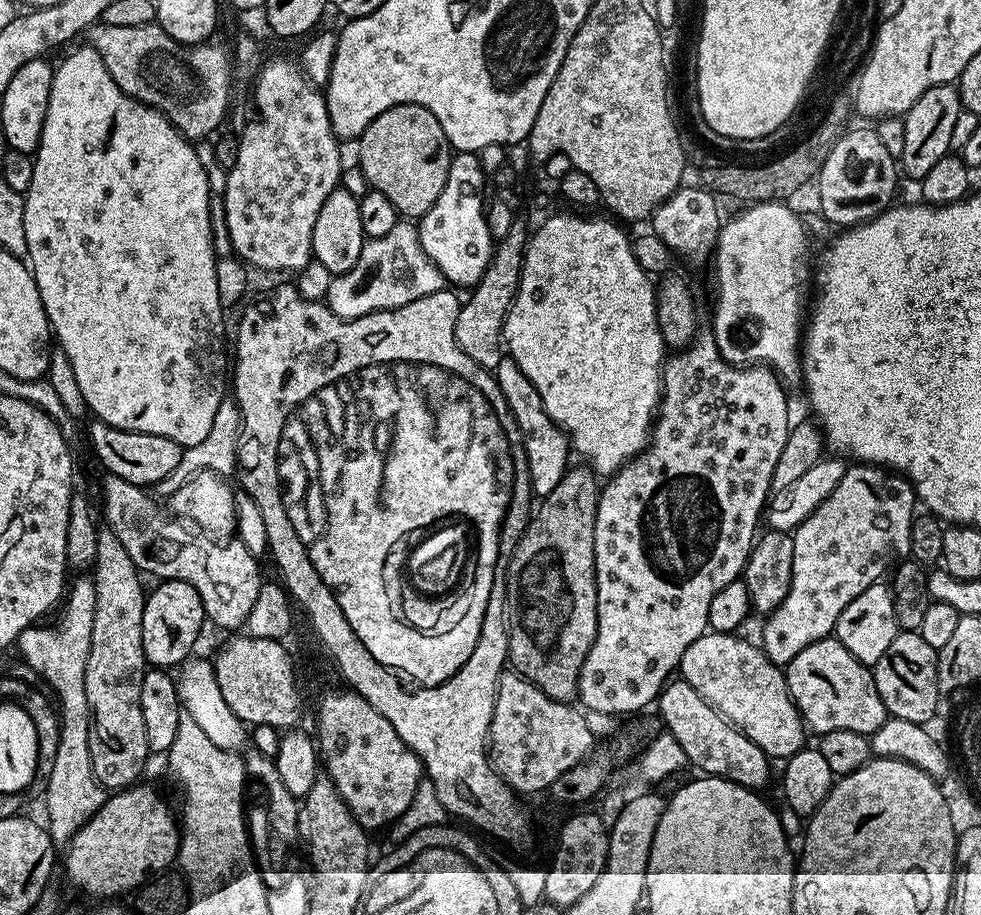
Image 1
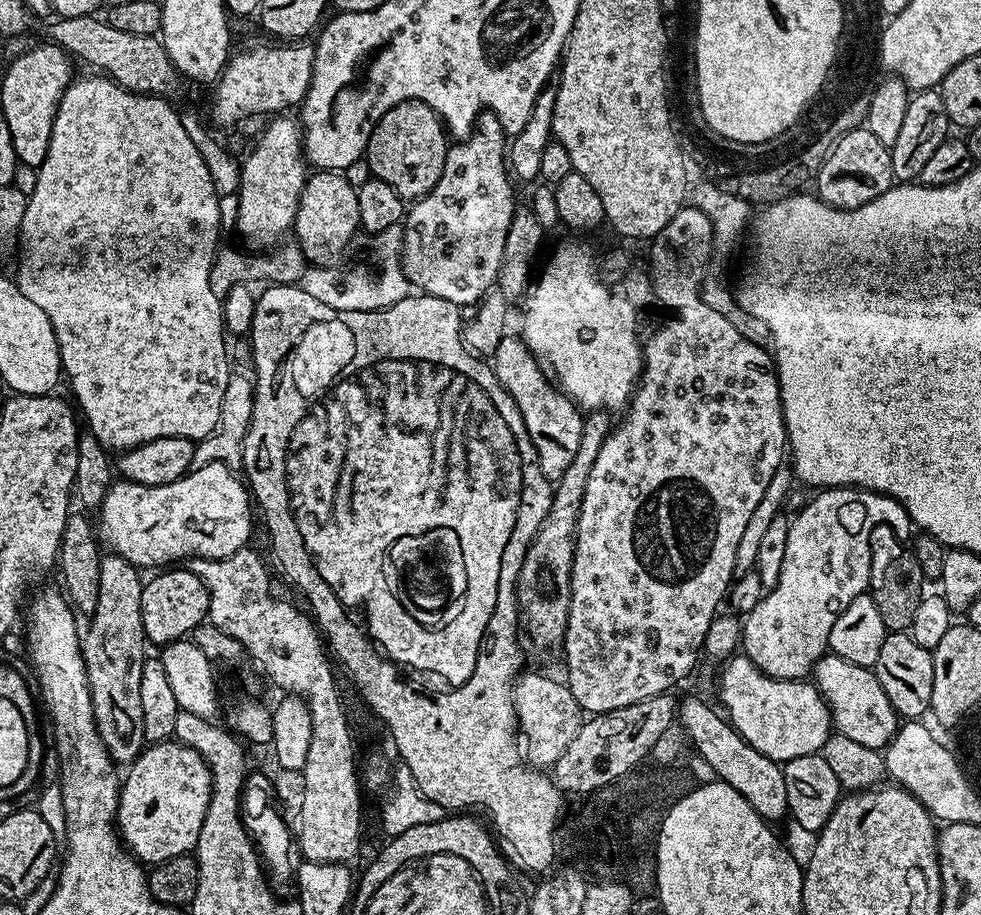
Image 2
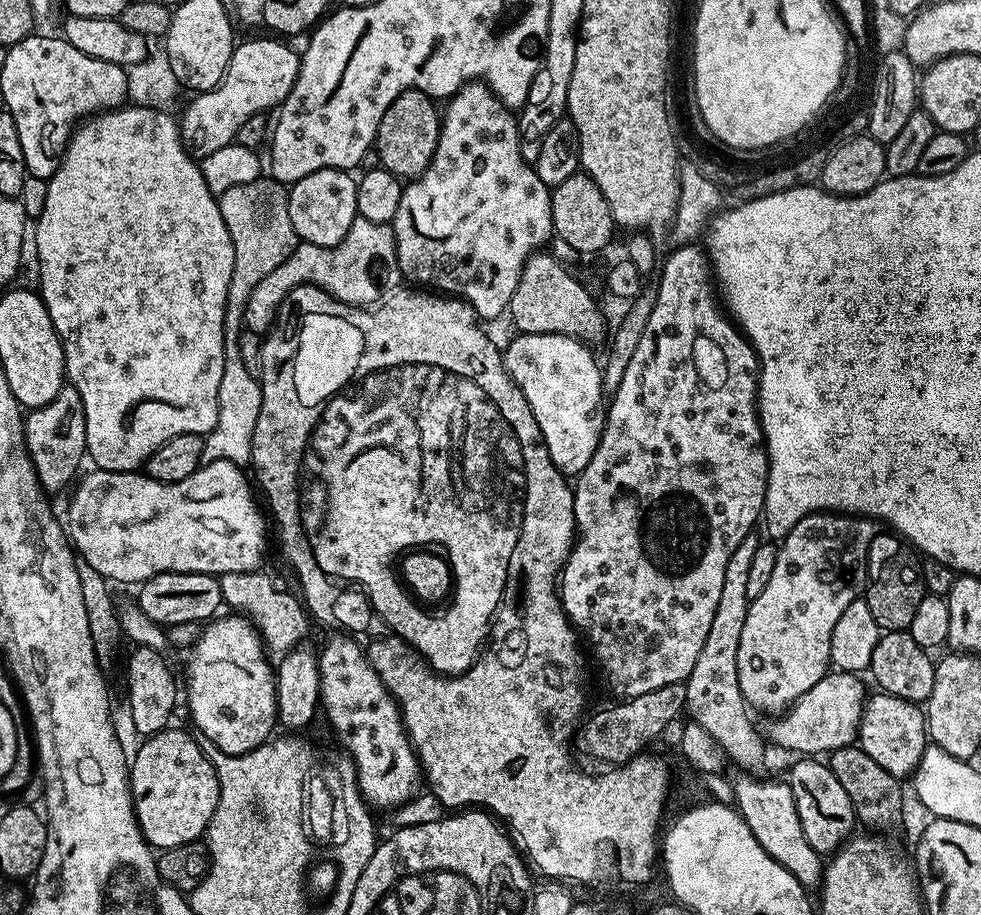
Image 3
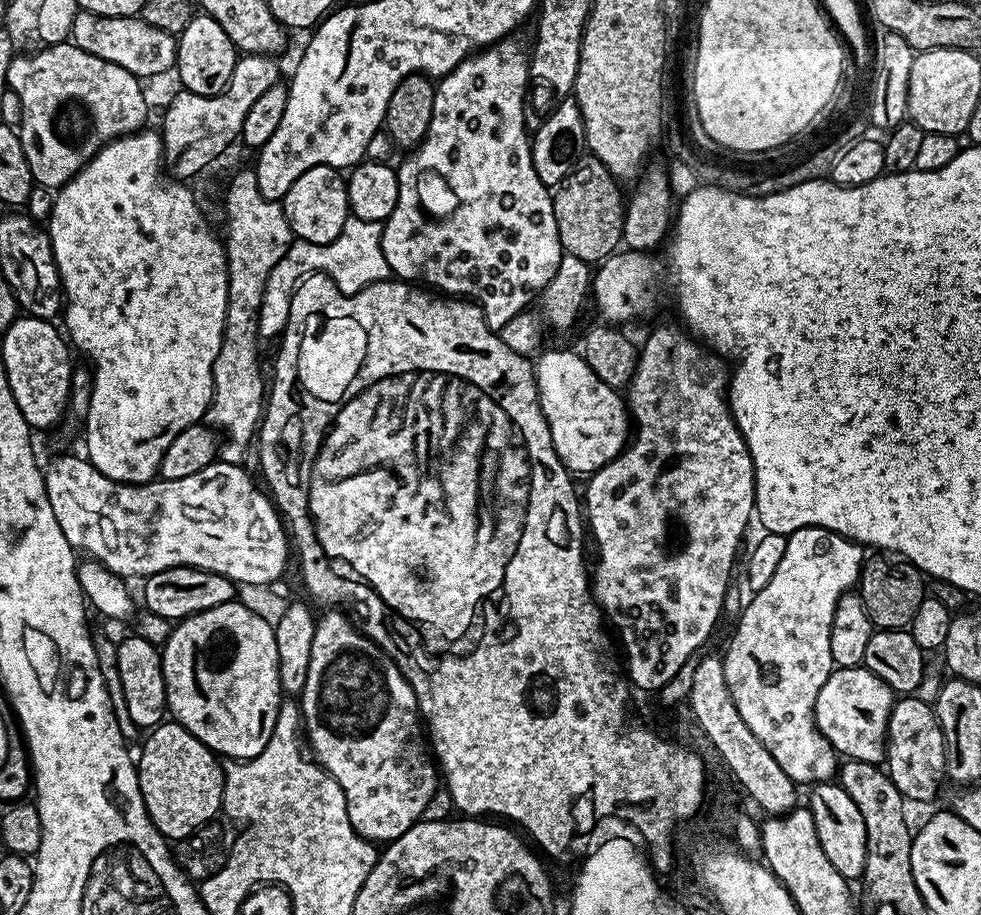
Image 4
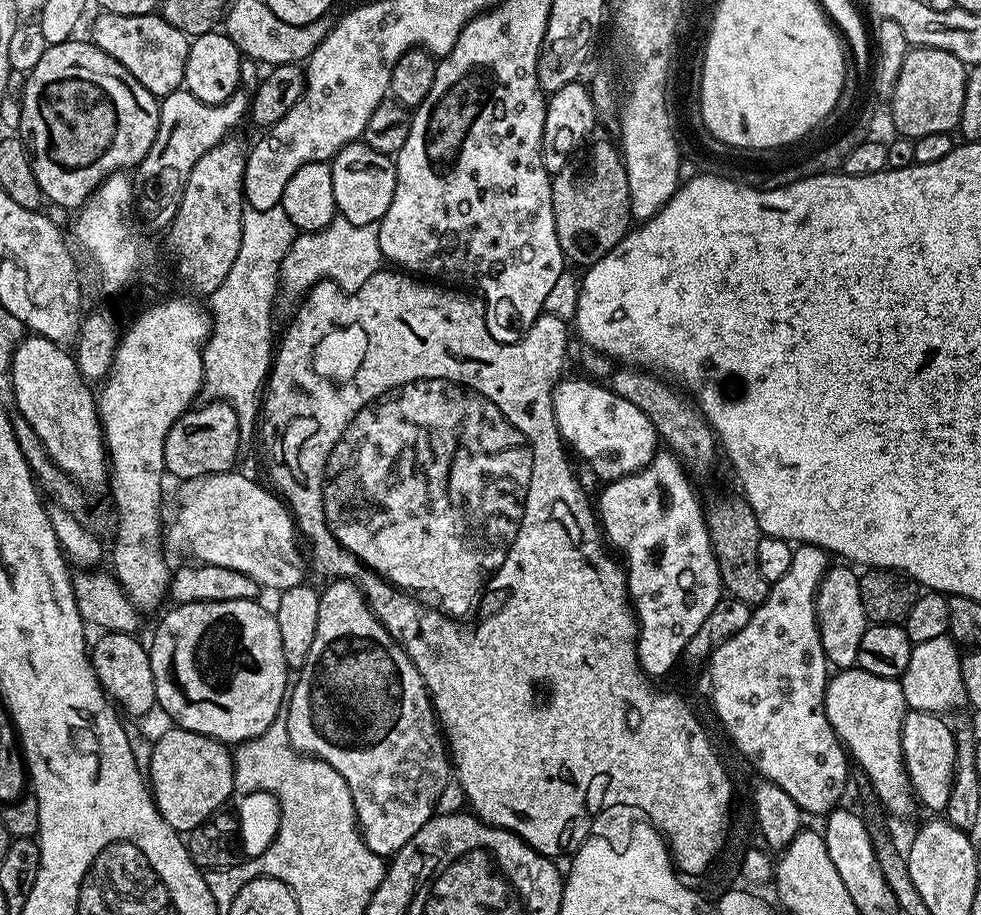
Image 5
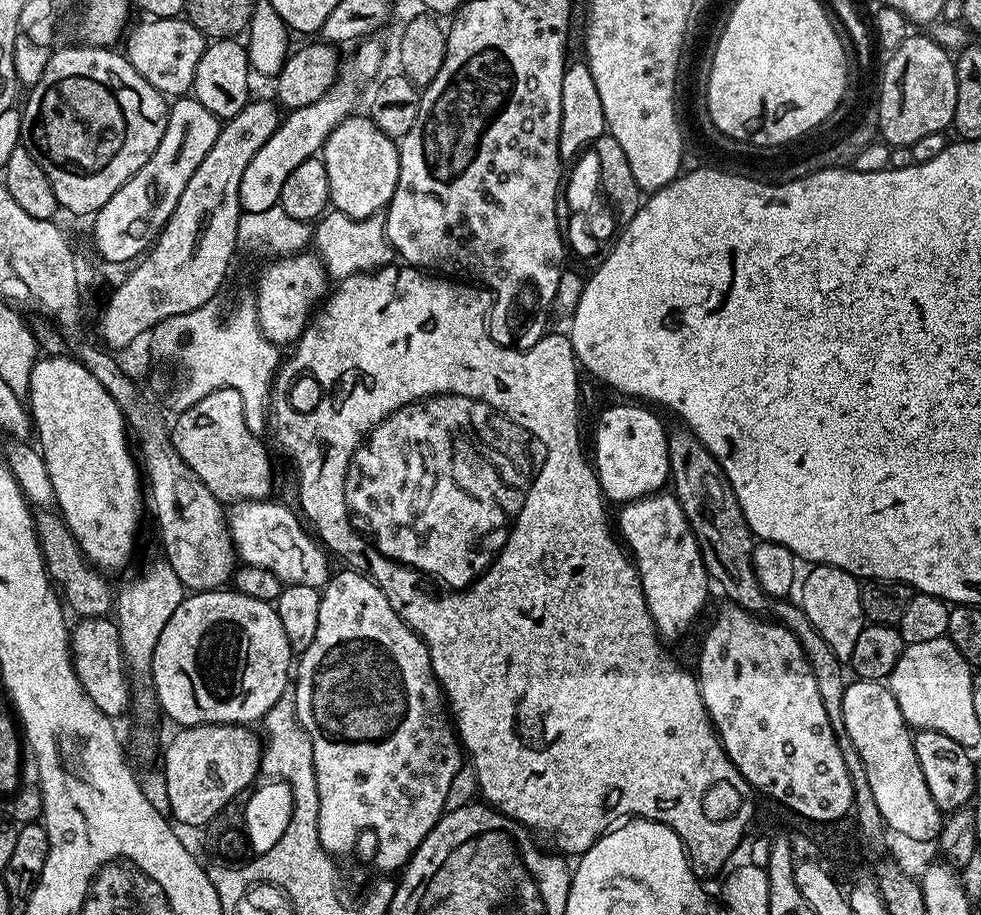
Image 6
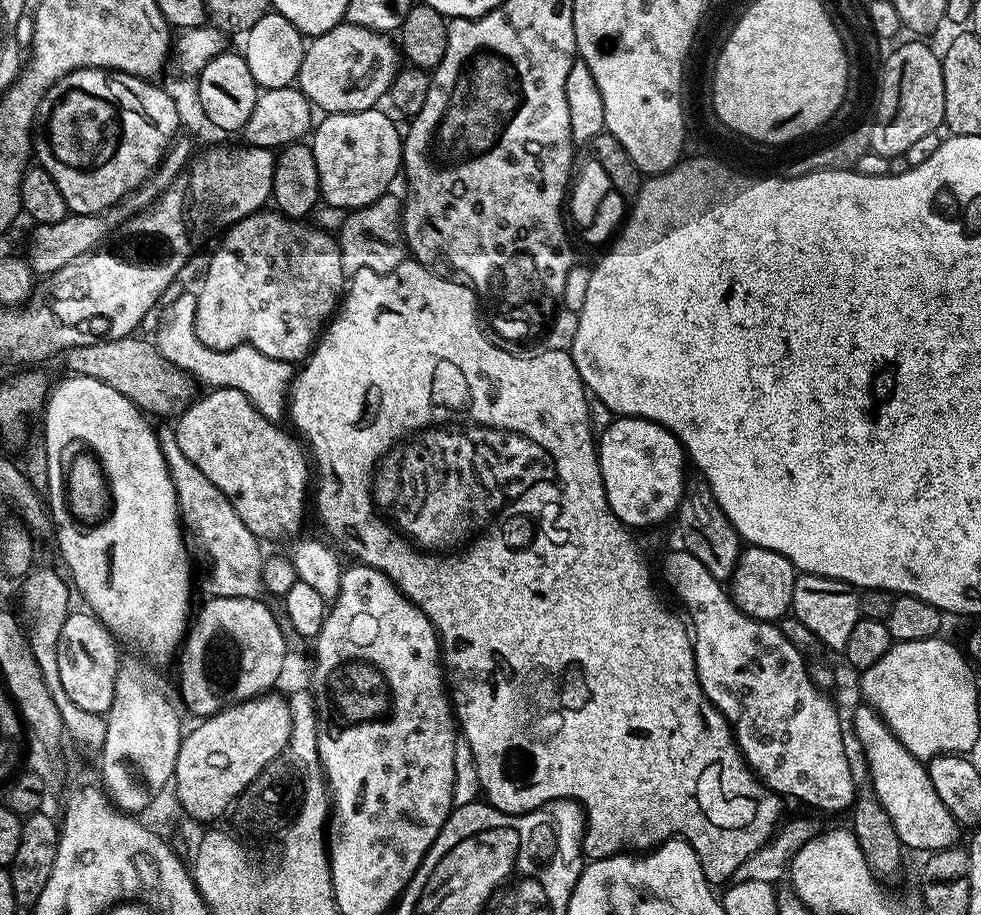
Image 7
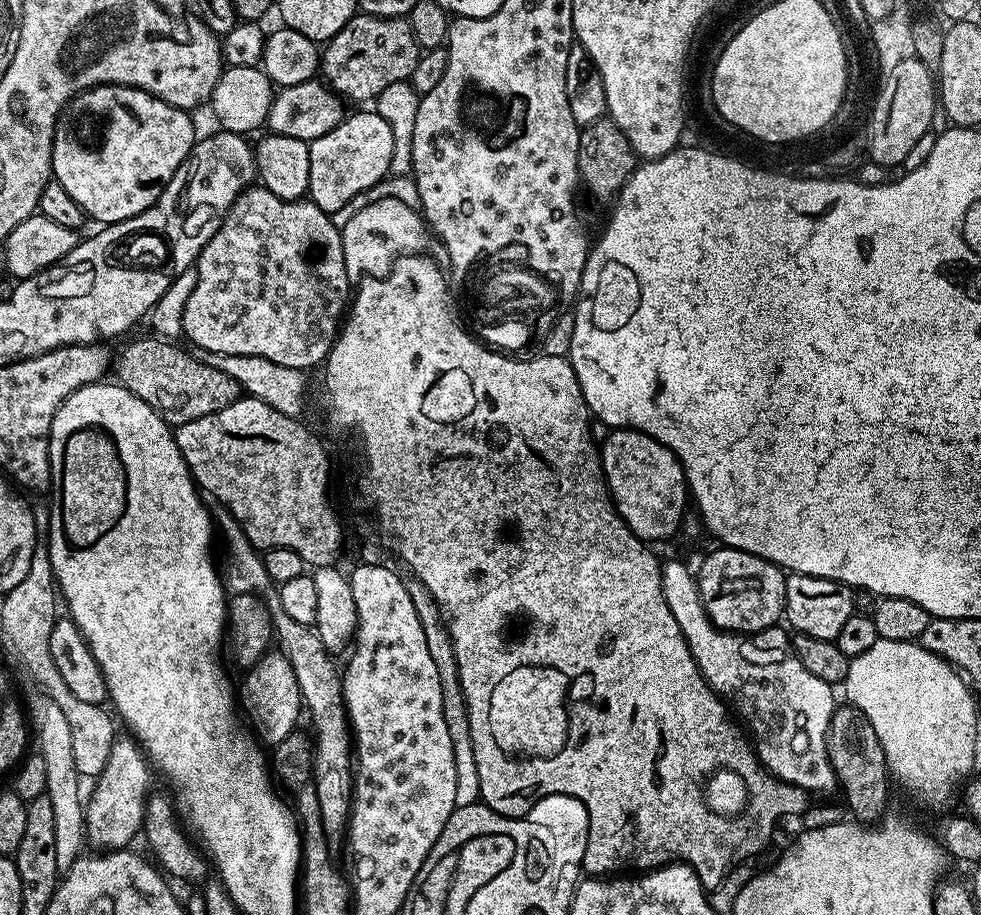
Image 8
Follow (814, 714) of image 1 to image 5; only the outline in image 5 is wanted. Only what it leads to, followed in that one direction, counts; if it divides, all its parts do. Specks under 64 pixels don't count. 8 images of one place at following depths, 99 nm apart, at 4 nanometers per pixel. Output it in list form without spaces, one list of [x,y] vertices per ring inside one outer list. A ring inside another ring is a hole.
[[[909,711],[902,722],[902,754],[906,762],[908,784],[912,788],[912,795],[920,800],[932,811],[932,814],[943,813],[946,802],[950,802],[950,790],[954,778],[954,762],[956,761],[956,734],[951,723],[947,724],[943,715],[934,712]]]

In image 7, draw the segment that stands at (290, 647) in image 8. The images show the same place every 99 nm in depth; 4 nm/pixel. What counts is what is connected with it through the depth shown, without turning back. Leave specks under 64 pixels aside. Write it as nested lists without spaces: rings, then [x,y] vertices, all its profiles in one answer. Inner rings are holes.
[[[160,426],[157,429],[157,436],[159,448],[162,450],[175,488],[181,525],[190,531],[191,537],[193,534],[194,542],[208,566],[207,574],[201,580],[199,577],[199,591],[201,588],[210,598],[263,599],[266,593],[265,584],[262,582],[262,566],[266,554],[260,546],[261,539],[249,530],[238,512],[234,510],[234,506],[231,506],[230,500],[222,494],[222,490],[219,490],[218,486],[214,485],[214,482],[211,482],[210,478],[207,478],[206,474],[194,465],[194,462],[186,458],[186,454],[183,454],[178,444],[173,427]]]

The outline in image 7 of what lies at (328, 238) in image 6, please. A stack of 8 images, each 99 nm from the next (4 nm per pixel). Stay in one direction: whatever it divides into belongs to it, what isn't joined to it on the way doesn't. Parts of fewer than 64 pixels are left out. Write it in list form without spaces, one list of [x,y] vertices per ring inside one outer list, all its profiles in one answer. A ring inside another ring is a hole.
[[[385,194],[365,208],[349,211],[344,225],[338,231],[338,243],[342,254],[342,266],[345,273],[362,270],[392,272],[406,259],[406,245],[402,227],[402,204],[392,194]]]

